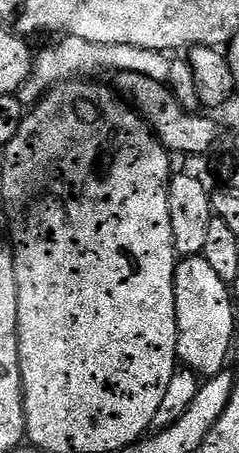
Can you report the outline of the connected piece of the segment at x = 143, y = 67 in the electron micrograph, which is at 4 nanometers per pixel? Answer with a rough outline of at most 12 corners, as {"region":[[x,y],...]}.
{"region":[[66,35],[34,55],[17,97],[38,105],[83,77],[169,78],[170,59],[133,45]]}

